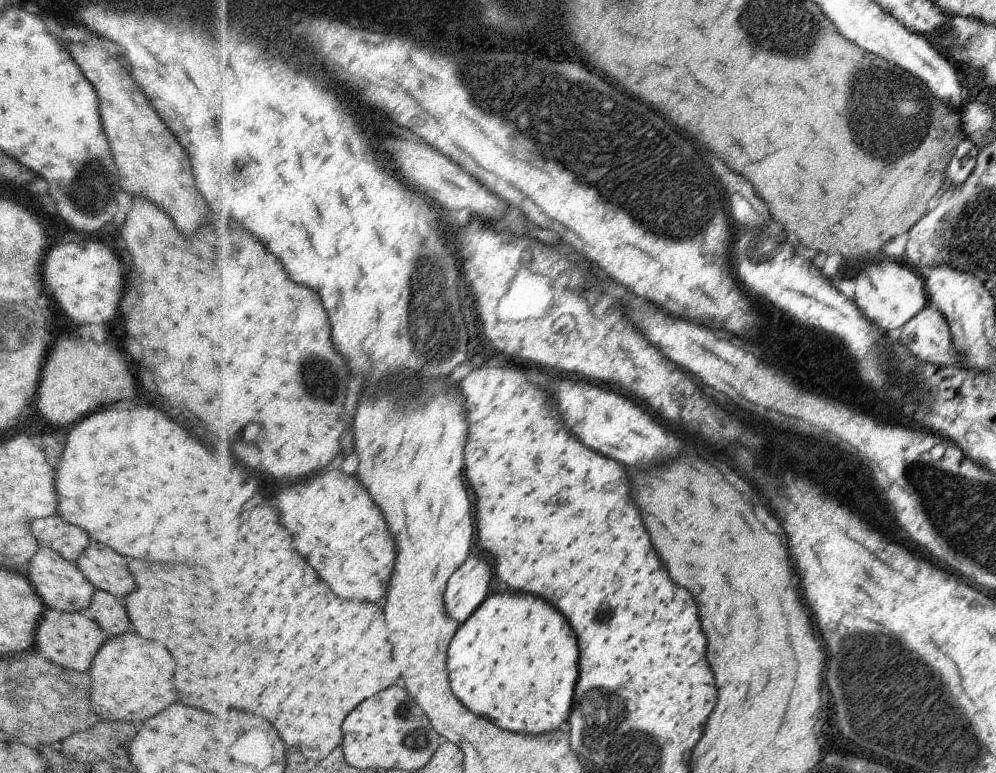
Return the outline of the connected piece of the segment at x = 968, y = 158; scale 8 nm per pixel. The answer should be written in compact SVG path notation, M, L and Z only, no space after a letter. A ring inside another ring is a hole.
M966 140L962 142L961 146L954 152L953 159L950 160L949 170L946 179L947 186L962 186L969 176L972 174L974 167L977 166L977 158L980 154L980 148L972 141Z

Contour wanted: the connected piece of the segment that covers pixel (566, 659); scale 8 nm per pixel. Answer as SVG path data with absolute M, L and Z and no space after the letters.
M500 592L490 594L481 607L469 616L466 624L461 626L461 630L451 644L449 662L451 683L456 696L466 704L466 708L470 708L472 712L478 712L478 716L486 716L488 720L494 720L494 724L498 724L500 728L506 728L512 732L526 732L526 734L544 734L544 732L558 730L560 724L566 722L570 716L572 702L574 702L574 686L578 682L578 642L568 620L542 598L536 598L532 594L500 594Z

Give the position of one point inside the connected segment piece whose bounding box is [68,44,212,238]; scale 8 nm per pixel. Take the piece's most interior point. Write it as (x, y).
(151, 163)

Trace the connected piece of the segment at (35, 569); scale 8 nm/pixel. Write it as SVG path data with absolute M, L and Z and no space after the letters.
M39 545L34 558L28 564L27 578L42 597L46 609L64 613L81 613L90 606L97 588L76 568L75 563L62 558L53 548Z

